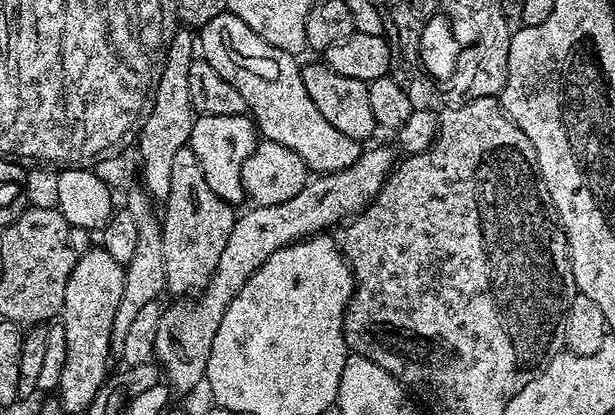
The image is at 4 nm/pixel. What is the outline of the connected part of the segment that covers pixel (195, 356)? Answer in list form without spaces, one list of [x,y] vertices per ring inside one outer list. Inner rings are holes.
[[[390,146],[362,149],[355,164],[334,174],[314,177],[306,182],[298,194],[291,196],[291,200],[283,200],[283,204],[254,205],[249,208],[253,210],[234,221],[231,236],[227,236],[227,244],[223,247],[223,256],[219,256],[219,264],[205,289],[192,300],[177,300],[174,306],[166,305],[161,312],[155,340],[155,358],[161,361],[165,369],[166,380],[179,393],[185,394],[197,385],[202,385],[207,360],[211,356],[211,344],[215,340],[215,332],[219,332],[219,320],[223,320],[223,312],[227,312],[231,300],[239,296],[243,284],[251,280],[254,272],[275,251],[302,238],[332,231],[336,222],[344,223],[352,219],[372,202],[399,161],[398,155],[393,155],[394,147]]]

